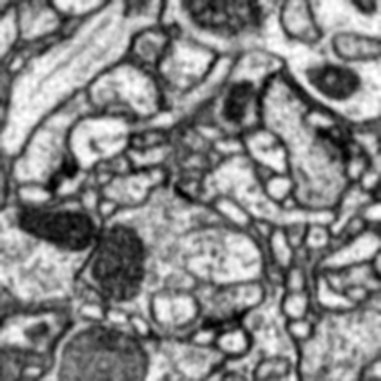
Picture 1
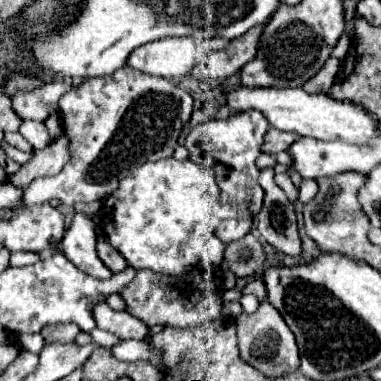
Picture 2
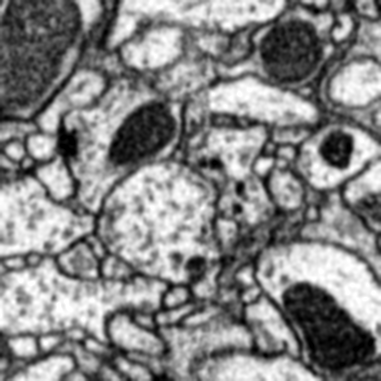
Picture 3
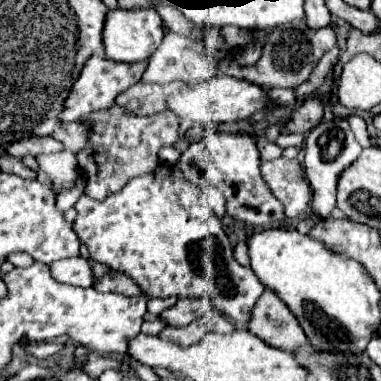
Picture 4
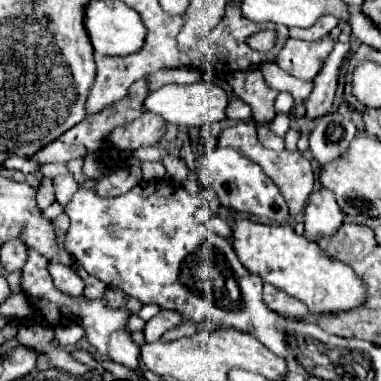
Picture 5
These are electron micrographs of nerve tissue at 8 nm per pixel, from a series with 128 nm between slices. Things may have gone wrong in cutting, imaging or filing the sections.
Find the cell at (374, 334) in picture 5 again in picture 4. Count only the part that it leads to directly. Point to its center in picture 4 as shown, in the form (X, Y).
(344, 236)

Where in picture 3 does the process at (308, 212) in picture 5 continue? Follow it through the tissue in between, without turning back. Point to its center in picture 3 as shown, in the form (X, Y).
(331, 157)

